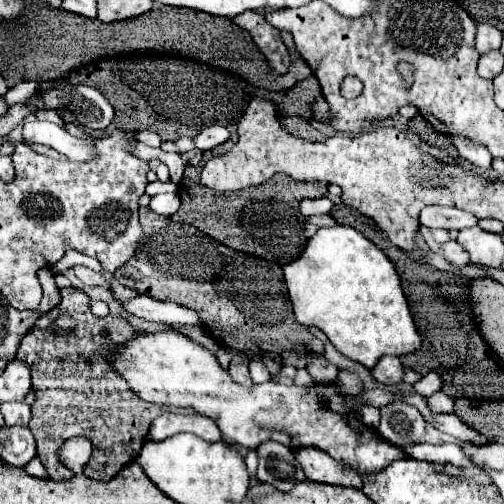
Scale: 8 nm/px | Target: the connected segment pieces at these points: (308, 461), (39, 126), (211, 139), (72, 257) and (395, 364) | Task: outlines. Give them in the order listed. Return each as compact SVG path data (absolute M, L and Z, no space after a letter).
M297 449L295 459L301 463L305 477L317 483L329 483L329 485L341 485L341 487L355 487L361 489L363 479L355 475L349 467L337 463L329 455L317 449Z
M41 119L27 121L23 125L23 137L25 137L25 141L47 145L75 161L85 161L91 155L89 143L69 135L61 125L57 125L53 121L41 121Z
M211 125L211 127L203 129L193 141L195 141L197 149L209 151L209 149L213 149L213 147L225 143L227 139L229 139L229 131L227 131L225 127L221 127L221 125Z
M67 251L65 257L63 257L57 265L53 265L51 269L53 269L55 273L63 273L65 269L73 269L73 267L89 267L89 269L93 269L93 271L101 271L101 265L99 265L97 259L87 257L87 255L81 255L81 253L77 253L77 251Z
M381 357L379 363L371 369L371 375L383 385L401 385L405 377L405 369L399 357Z

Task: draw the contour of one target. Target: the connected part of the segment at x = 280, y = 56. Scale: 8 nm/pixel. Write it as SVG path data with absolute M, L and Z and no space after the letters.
M245 11L241 15L237 15L233 19L233 23L237 23L239 27L247 29L253 37L253 41L257 43L257 47L261 49L261 53L269 59L269 65L277 71L277 73L285 73L289 67L289 51L283 45L279 31L275 27L271 27L263 15L255 13L255 11Z

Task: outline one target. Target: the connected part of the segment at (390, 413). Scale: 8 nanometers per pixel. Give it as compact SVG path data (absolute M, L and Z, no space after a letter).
M395 401L387 407L381 407L381 425L377 431L389 443L407 447L407 445L423 443L425 419L415 407L403 401Z

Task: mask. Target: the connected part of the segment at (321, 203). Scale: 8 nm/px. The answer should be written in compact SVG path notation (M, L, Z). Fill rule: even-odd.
M321 197L321 199L305 199L301 201L301 213L303 215L327 215L331 213L335 207L335 203L329 197Z

